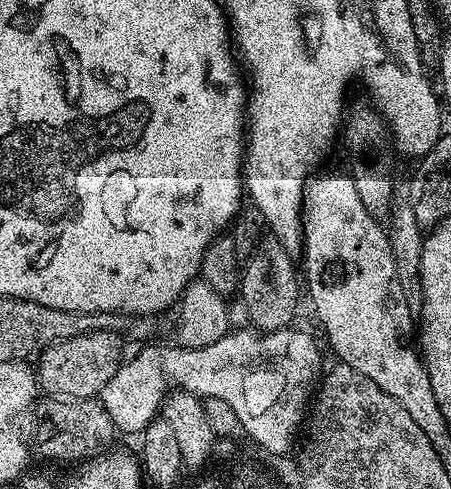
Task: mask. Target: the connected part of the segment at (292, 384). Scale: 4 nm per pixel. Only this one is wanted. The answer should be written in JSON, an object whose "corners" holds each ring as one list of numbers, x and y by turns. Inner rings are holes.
{"corners":[[297,326,280,328,278,332,248,331,230,331,228,336,219,338,219,342,202,348,149,344,138,356,130,360,128,357,115,378,103,386,99,397,114,429,118,433,144,432,150,422,158,419,172,386,205,400,223,398,223,402,239,414,246,437,249,435,259,447,266,448,266,453,288,453,288,448,294,447,307,405,315,392,321,352,316,342]]}

